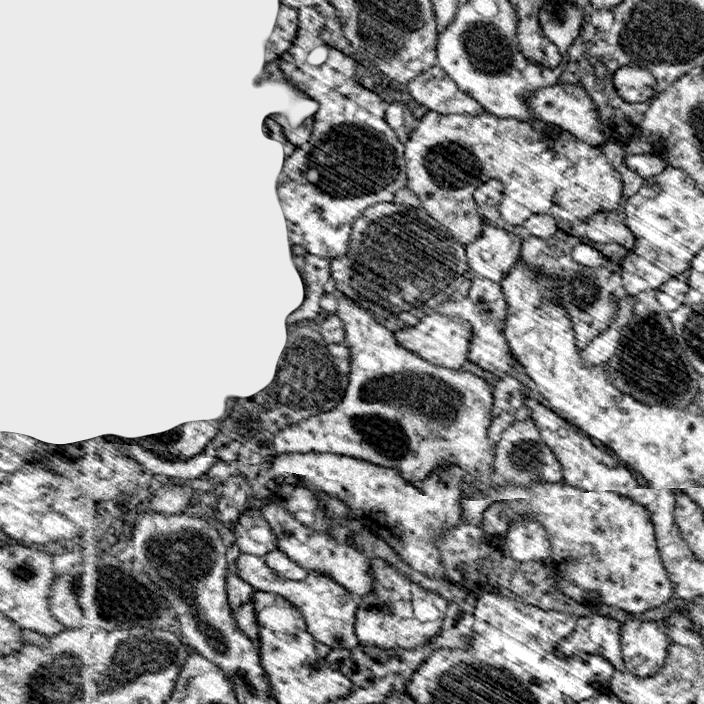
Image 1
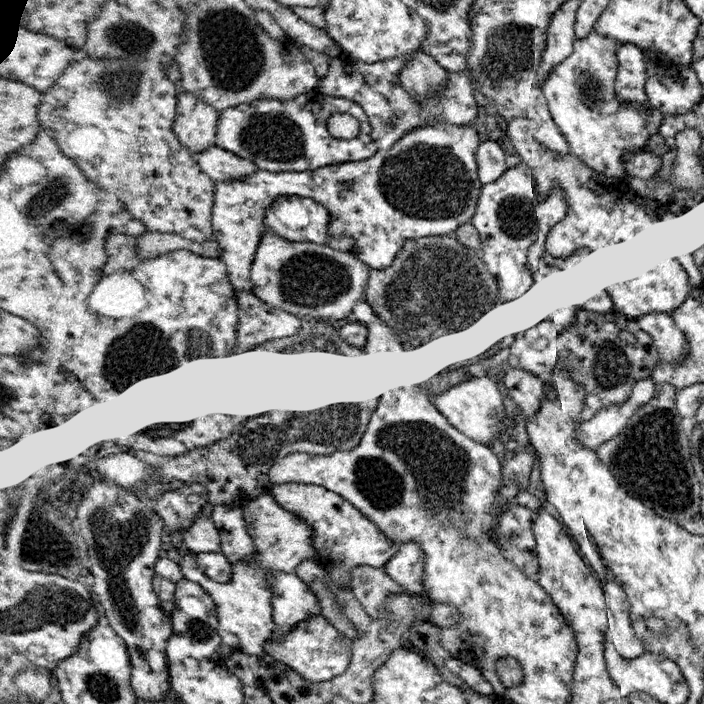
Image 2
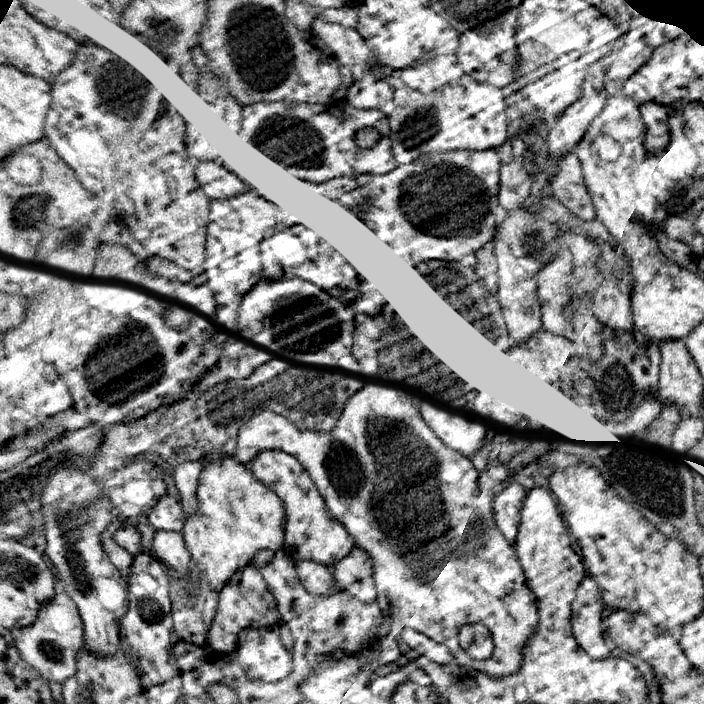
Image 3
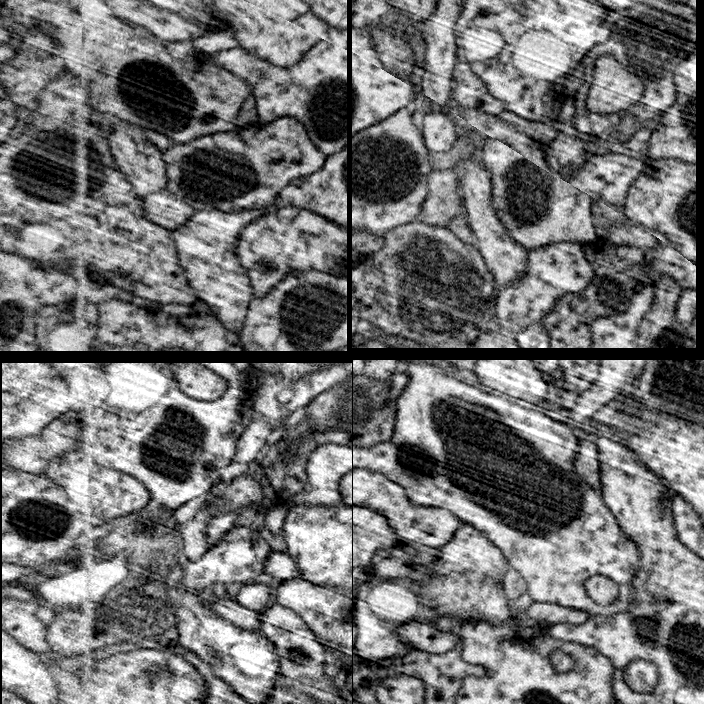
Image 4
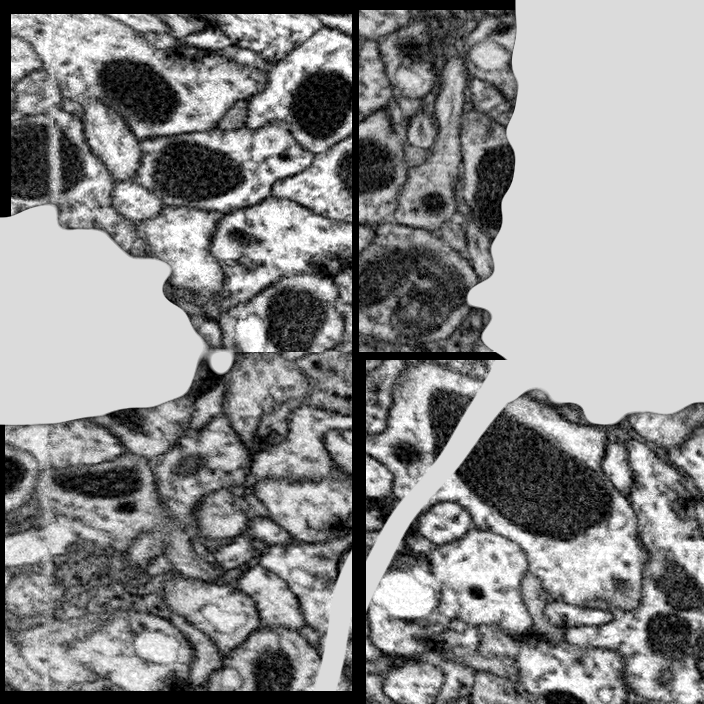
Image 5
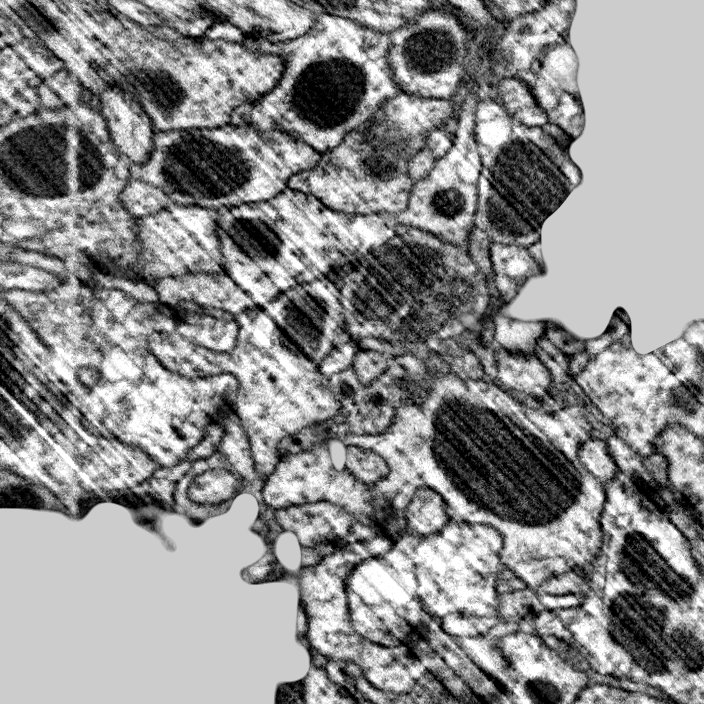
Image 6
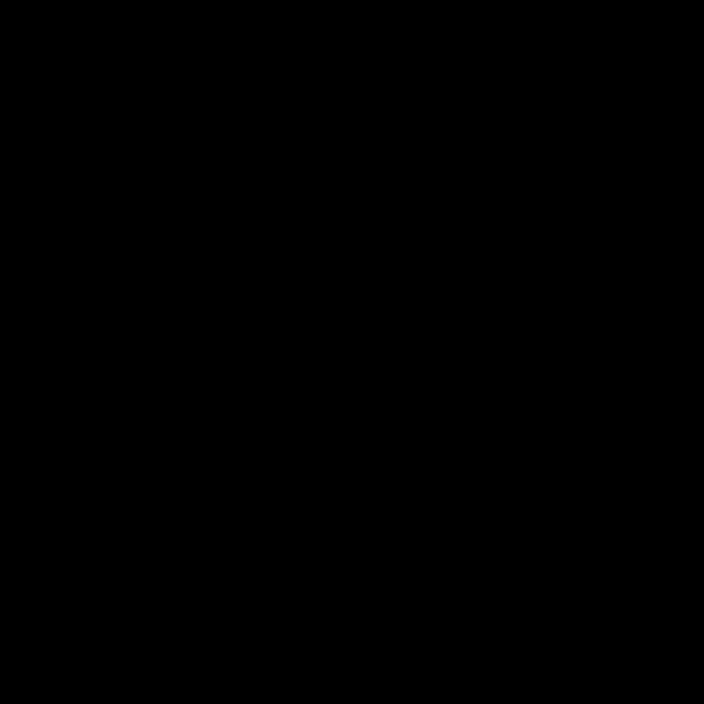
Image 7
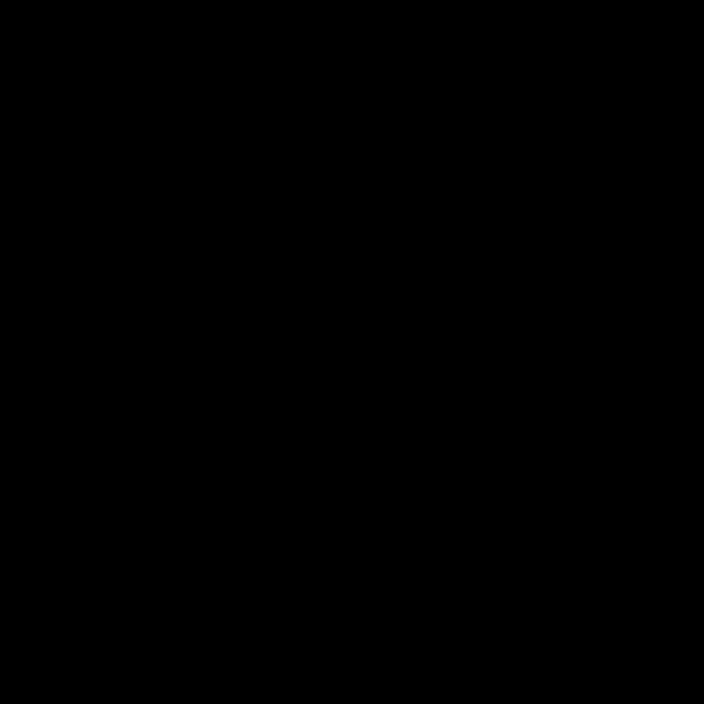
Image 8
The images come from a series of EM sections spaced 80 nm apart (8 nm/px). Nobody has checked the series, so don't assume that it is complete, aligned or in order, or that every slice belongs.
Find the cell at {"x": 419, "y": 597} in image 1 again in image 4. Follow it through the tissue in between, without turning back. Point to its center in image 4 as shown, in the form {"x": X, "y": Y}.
{"x": 422, "y": 637}

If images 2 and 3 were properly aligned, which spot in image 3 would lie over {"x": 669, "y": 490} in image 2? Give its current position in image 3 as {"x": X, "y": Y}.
{"x": 660, "y": 494}

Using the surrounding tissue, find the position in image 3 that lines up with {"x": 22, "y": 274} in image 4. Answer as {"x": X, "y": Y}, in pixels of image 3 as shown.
{"x": 53, "y": 178}

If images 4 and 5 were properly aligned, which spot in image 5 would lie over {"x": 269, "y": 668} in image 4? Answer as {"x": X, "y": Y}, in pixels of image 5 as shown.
{"x": 246, "y": 629}

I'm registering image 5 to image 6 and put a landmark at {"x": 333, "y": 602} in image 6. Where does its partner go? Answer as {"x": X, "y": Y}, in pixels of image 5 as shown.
{"x": 328, "y": 584}

